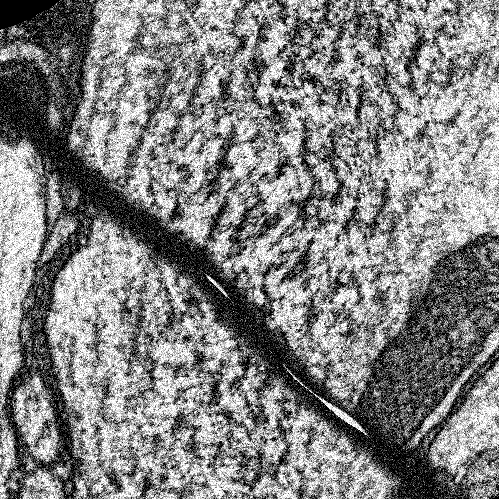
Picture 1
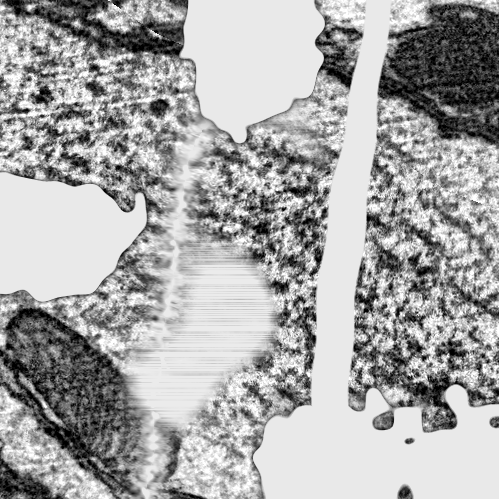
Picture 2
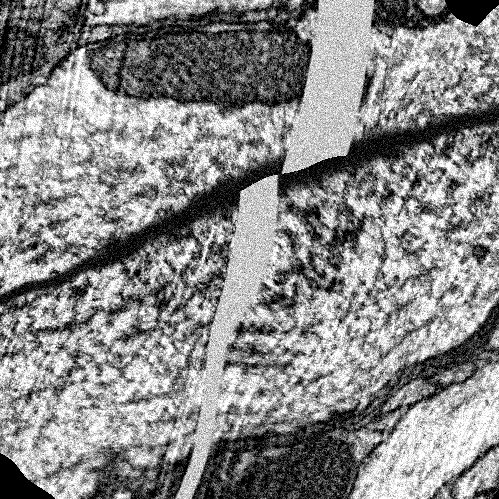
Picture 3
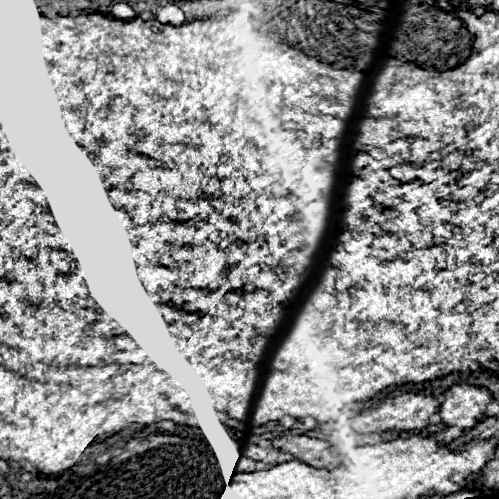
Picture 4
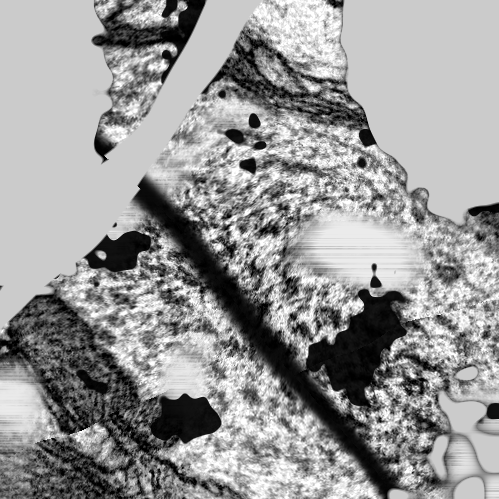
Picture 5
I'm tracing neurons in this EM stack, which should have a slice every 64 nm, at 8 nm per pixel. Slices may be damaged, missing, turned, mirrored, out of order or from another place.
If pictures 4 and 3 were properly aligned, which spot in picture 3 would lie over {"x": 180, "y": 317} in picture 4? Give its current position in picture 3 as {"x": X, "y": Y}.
{"x": 192, "y": 303}

